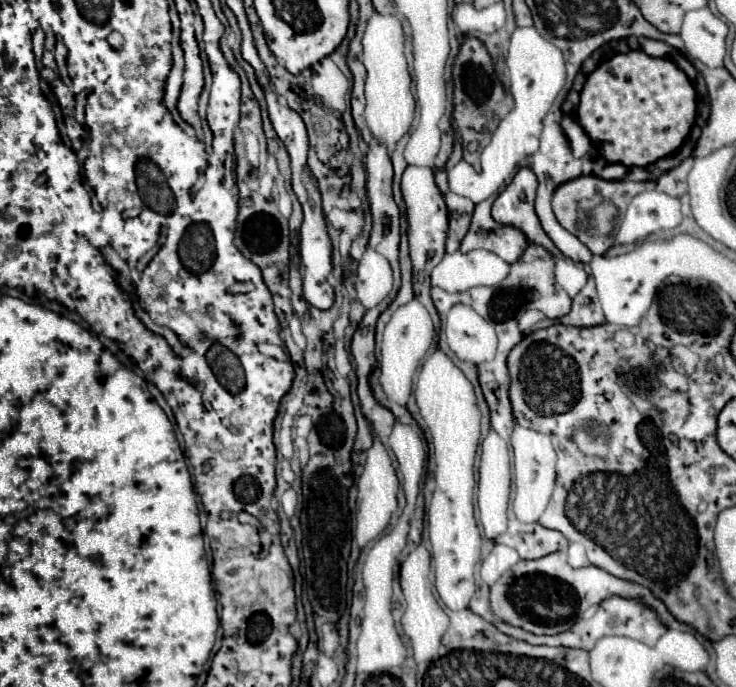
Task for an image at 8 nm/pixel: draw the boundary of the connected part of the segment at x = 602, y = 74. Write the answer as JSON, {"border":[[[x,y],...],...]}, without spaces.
{"border":[[[645,52],[615,54],[601,62],[581,90],[577,122],[607,162],[647,166],[675,152],[695,120],[695,90],[671,60]]]}

